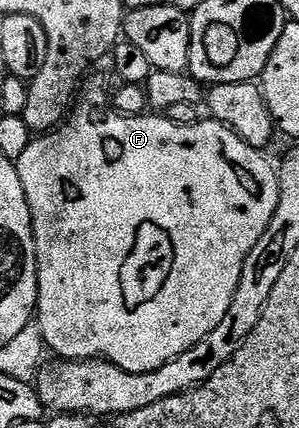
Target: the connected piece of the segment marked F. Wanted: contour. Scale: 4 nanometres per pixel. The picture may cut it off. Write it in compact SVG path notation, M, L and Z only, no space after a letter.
M89 83L81 88L77 96L72 117L67 118L56 133L42 133L31 138L16 160L20 185L24 185L24 197L32 217L38 262L36 321L47 348L51 352L55 351L55 356L64 359L104 359L128 373L148 373L160 369L168 361L204 341L204 337L208 337L208 333L212 333L212 329L224 321L224 313L232 309L232 301L240 285L240 273L244 273L244 261L248 261L248 253L256 249L256 241L264 237L276 213L278 172L275 164L270 164L259 148L245 143L223 123L199 121L192 125L176 125L176 121L158 113L123 115L112 106L111 96L105 86L102 88L98 83Z

